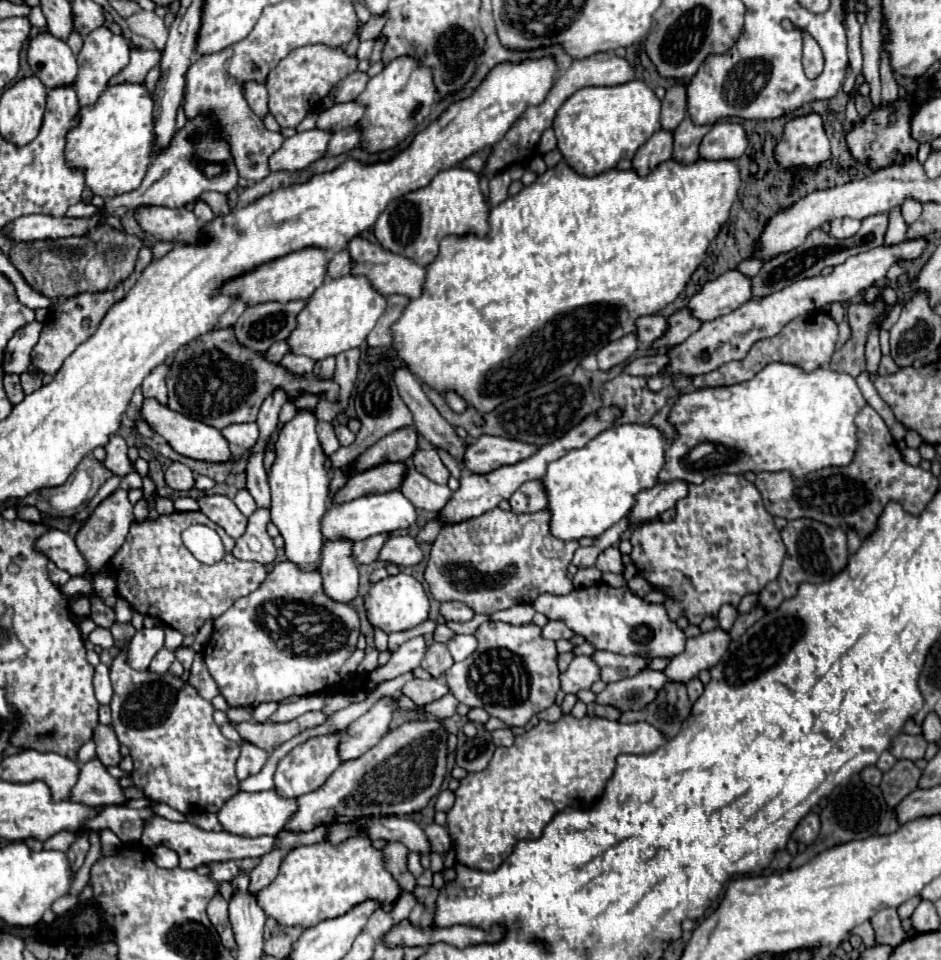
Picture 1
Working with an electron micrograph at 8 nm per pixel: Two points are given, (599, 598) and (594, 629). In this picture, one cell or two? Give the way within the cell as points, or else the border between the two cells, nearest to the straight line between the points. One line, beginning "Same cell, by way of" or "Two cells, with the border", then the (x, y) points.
Same cell, by way of (596, 614)

